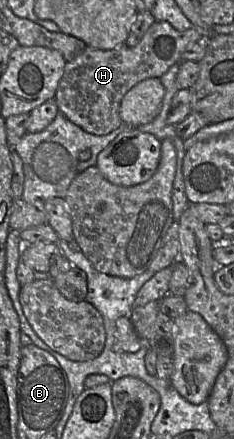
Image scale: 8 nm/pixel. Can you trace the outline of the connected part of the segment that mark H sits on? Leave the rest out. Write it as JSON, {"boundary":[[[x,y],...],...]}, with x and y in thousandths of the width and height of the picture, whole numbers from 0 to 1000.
{"boundary":[[[667,46],[568,107],[534,98],[466,114],[368,105],[342,125],[278,146],[231,219],[248,251],[359,298],[453,308],[521,282],[513,237],[568,196],[628,178],[684,178],[735,148],[774,139],[803,100],[872,89],[829,62],[761,71],[718,50]]]}

